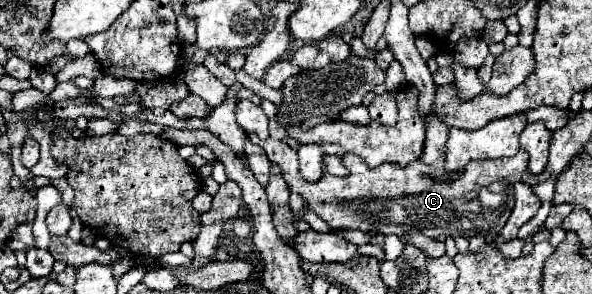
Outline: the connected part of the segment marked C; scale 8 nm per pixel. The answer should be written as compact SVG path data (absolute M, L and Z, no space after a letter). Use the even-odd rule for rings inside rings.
M268 138L264 142L260 142L260 146L264 148L268 160L272 164L280 164L282 168L282 174L286 176L286 182L290 186L292 192L298 192L310 210L314 210L322 220L326 220L334 230L362 230L362 232L376 232L376 234L396 234L396 236L402 236L402 234L426 234L428 238L438 238L438 236L452 236L452 238L458 238L458 236L464 236L464 238L472 238L472 236L496 236L500 234L502 226L506 224L504 220L508 218L510 214L510 208L514 206L514 200L512 200L512 190L506 190L510 188L514 182L518 182L522 178L522 172L526 170L526 164L528 164L528 154L524 150L520 150L516 156L512 158L498 158L498 160L486 160L486 162L474 162L474 164L466 164L462 174L458 176L458 180L450 180L450 174L446 174L444 168L432 168L424 162L412 162L410 166L406 168L400 168L396 164L382 164L378 168L368 168L364 160L358 160L358 170L354 166L354 154L344 154L342 156L342 162L344 166L350 170L350 176L346 178L338 178L338 176L330 176L330 174L324 174L322 180L318 180L316 184L308 184L300 172L298 172L298 156L296 156L296 150L292 150L286 142L282 140L276 140L276 138ZM478 188L488 188L492 192L502 192L508 196L506 202L504 202L504 216L502 220L496 218L496 214L488 208L484 210L480 200L478 200Z

